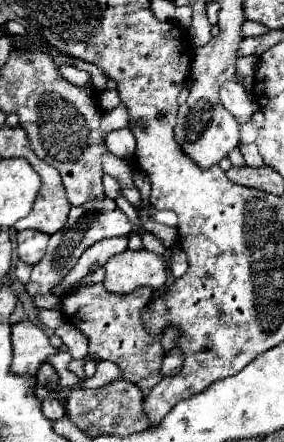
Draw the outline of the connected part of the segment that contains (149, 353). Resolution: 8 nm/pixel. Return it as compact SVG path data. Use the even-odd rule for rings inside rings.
M97 283L97 285L79 287L77 291L63 297L63 317L65 317L65 321L73 323L89 339L89 355L113 361L115 365L121 367L123 379L137 383L137 387L143 391L151 389L153 385L159 383L159 367L161 367L161 361L165 357L163 347L161 347L161 337L149 337L149 333L141 321L141 311L149 303L151 293L153 291L149 287L141 287L129 295L113 295L113 293L105 291L103 283Z

